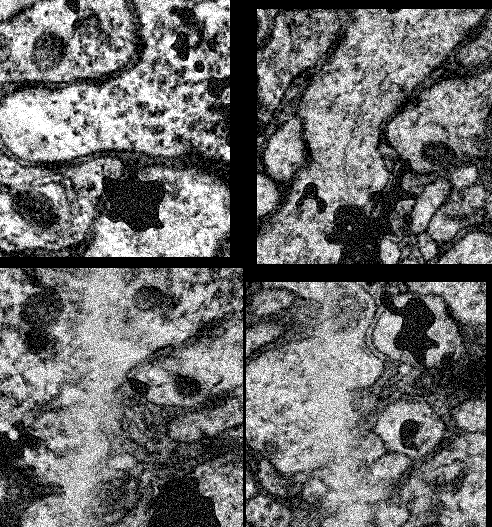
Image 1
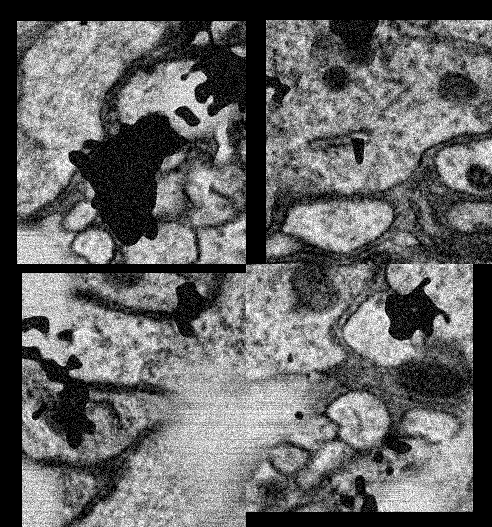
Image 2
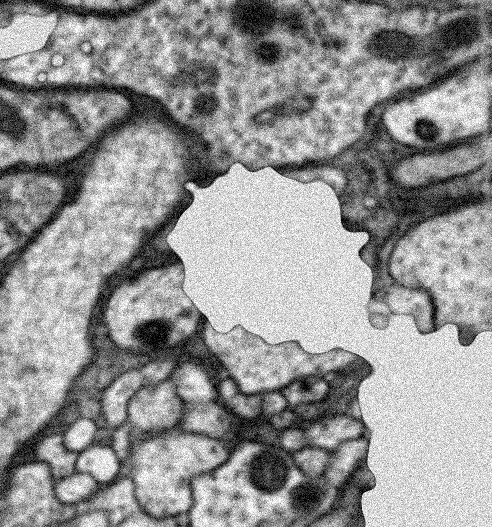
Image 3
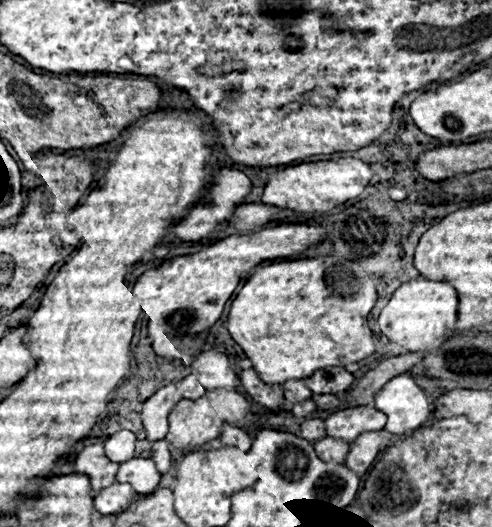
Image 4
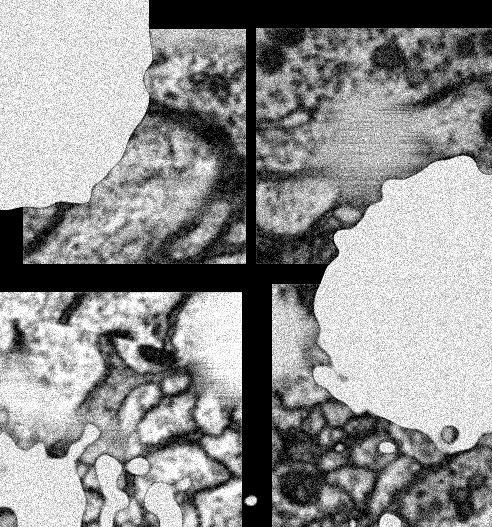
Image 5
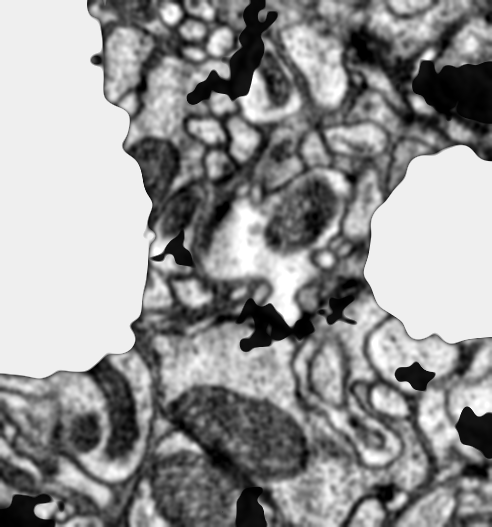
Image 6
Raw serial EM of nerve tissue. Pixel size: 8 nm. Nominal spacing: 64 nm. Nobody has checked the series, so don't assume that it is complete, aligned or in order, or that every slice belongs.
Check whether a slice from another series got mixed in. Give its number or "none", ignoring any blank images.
6

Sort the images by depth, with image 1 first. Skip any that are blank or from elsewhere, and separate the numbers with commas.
1, 5, 2, 3, 4

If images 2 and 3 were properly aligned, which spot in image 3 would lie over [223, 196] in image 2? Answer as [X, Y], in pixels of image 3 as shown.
[212, 439]

